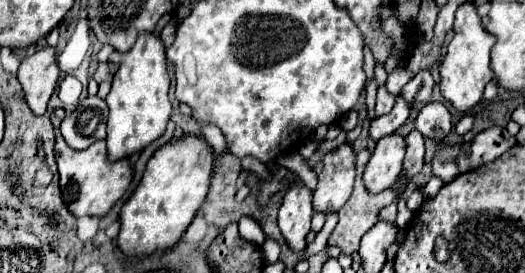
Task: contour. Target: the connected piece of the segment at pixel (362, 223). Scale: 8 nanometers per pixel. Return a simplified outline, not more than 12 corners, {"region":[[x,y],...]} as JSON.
{"region":[[370,151],[356,155],[356,185],[338,211],[330,245],[352,255],[396,200],[399,178],[378,195],[362,181]]}

